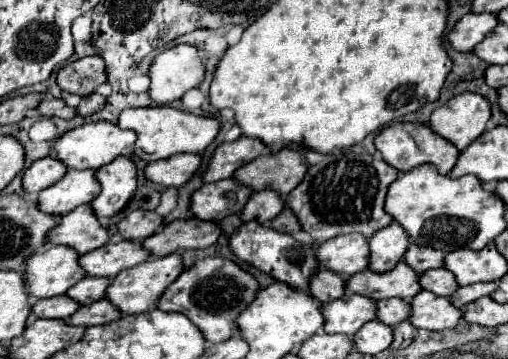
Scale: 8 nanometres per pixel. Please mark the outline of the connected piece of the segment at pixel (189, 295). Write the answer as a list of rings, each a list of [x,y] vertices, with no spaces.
[[[206,257],[194,263],[190,269],[182,271],[182,275],[162,293],[158,299],[158,309],[162,311],[176,311],[186,315],[210,343],[222,343],[238,333],[236,317],[240,311],[252,303],[258,291],[258,283],[252,275],[240,269],[236,263],[220,257]]]

